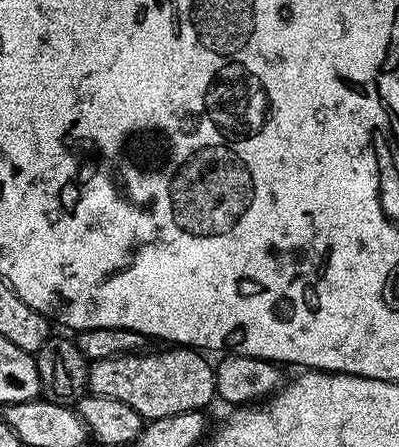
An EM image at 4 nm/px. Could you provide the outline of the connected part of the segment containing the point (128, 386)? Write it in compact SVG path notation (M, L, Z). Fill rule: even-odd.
M169 346L166 349L166 352L142 350L128 356L92 361L88 391L95 396L127 402L127 406L139 413L145 422L167 418L171 414L208 409L217 391L214 365L208 364L200 351L188 346Z

